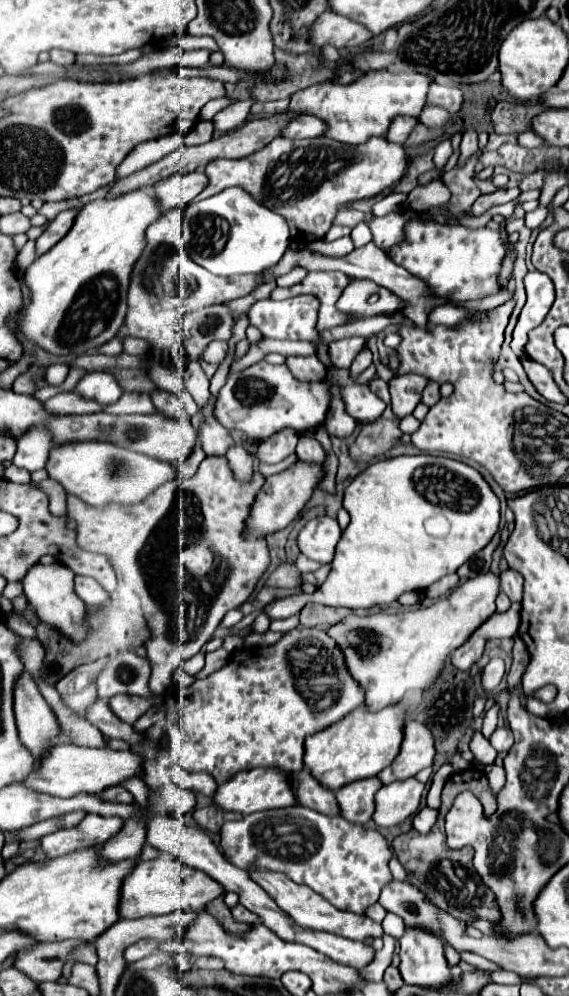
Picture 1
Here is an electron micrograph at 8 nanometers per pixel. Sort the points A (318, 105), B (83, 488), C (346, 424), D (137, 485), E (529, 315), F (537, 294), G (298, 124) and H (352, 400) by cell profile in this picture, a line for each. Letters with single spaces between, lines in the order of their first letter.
A
B D
C
E F
G
H

